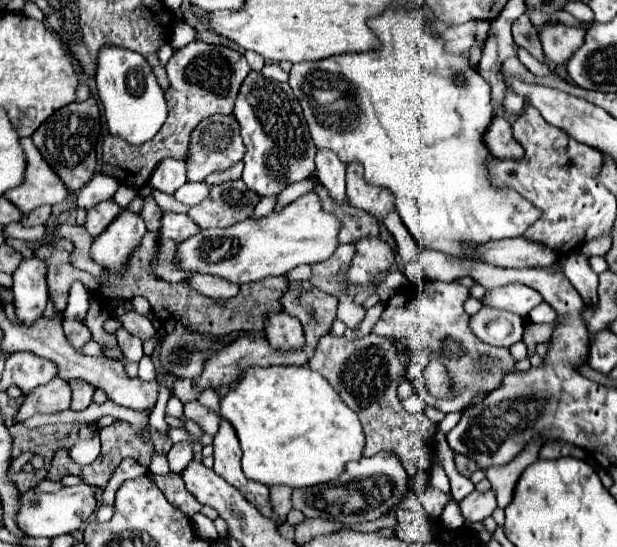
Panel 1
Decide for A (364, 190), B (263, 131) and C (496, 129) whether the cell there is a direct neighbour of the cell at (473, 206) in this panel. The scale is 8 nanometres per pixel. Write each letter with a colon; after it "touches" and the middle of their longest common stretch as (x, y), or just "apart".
A: touches (374, 184)
B: touches (303, 115)
C: touches (482, 137)

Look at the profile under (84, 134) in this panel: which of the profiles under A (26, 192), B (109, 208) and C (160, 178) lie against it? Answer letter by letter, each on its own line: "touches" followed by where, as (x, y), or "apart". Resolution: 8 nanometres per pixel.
A: touches (49, 167)
B: apart
C: apart

